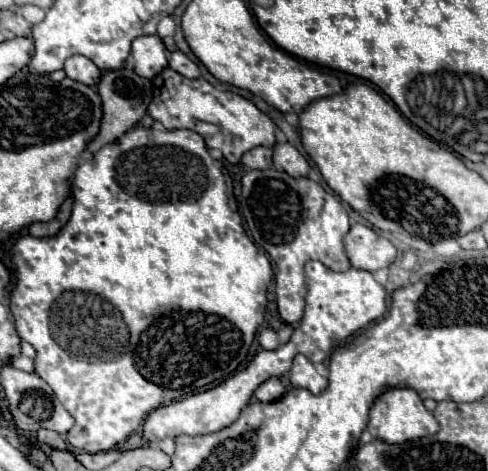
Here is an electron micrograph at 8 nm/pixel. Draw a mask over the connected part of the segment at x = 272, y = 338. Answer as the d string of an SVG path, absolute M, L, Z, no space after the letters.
M264 329L264 331L260 333L258 341L260 341L260 345L262 345L264 349L276 349L276 347L278 347L278 335L276 335L272 329Z

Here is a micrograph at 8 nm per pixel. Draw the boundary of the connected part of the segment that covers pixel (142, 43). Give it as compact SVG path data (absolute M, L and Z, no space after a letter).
M144 35L136 37L132 41L132 55L136 59L136 73L142 73L142 77L154 77L164 67L168 67L166 59L166 47L158 35Z

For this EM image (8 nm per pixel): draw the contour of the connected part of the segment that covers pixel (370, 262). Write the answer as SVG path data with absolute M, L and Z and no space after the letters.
M362 223L350 227L348 235L344 237L344 247L352 267L370 273L388 267L396 259L396 247L386 237Z

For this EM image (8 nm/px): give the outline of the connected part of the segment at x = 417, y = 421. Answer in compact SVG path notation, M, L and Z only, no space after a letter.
M390 387L382 395L376 397L376 401L370 407L370 421L368 431L372 437L390 441L390 443L402 443L410 441L414 437L426 437L438 431L438 421L434 415L424 407L420 395L410 387Z

